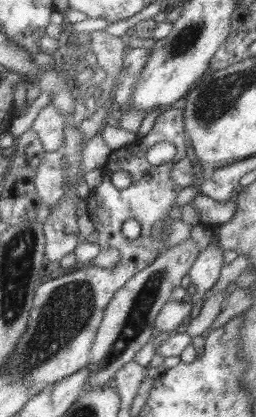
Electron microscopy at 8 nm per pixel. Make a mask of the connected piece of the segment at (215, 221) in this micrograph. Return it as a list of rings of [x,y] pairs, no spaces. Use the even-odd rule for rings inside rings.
[[[199,191],[190,203],[194,203],[198,220],[210,228],[227,223],[236,212],[236,202],[233,200],[228,199],[226,202],[218,203]]]

